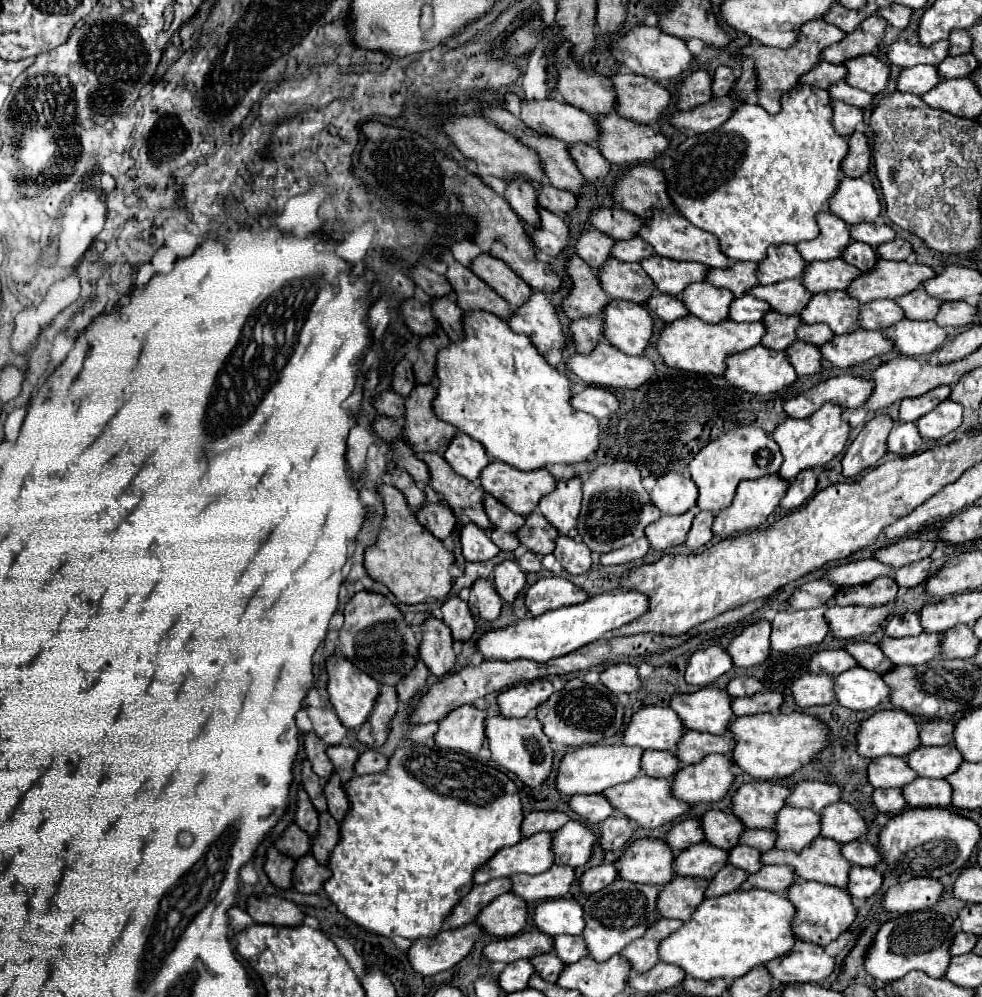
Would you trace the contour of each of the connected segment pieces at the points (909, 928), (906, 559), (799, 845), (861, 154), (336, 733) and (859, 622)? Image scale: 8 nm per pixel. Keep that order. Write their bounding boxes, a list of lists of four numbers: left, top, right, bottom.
[[865,911,953,981],[873,539,937,569],[773,807,819,851],[843,131,869,177],[305,705,347,745],[827,605,889,639]]

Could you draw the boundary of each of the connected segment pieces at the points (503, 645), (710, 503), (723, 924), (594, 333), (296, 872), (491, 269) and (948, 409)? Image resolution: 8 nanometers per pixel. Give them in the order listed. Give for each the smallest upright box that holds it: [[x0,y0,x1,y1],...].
[[475,591,647,663],[691,425,781,511],[659,889,795,981],[569,317,603,353],[293,855,329,893],[471,253,531,307],[915,399,963,439]]

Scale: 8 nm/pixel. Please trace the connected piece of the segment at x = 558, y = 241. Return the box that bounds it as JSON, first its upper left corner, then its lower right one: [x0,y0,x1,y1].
[529,207,569,255]

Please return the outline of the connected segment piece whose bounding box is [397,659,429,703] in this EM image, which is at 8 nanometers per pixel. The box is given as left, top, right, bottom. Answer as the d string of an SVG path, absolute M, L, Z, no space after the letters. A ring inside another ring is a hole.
M419 659L419 663L415 663L415 667L409 671L409 675L405 675L399 683L397 683L397 693L399 699L403 703L407 703L409 699L413 699L415 695L419 695L421 691L425 691L425 681L429 677L429 669L427 665Z

